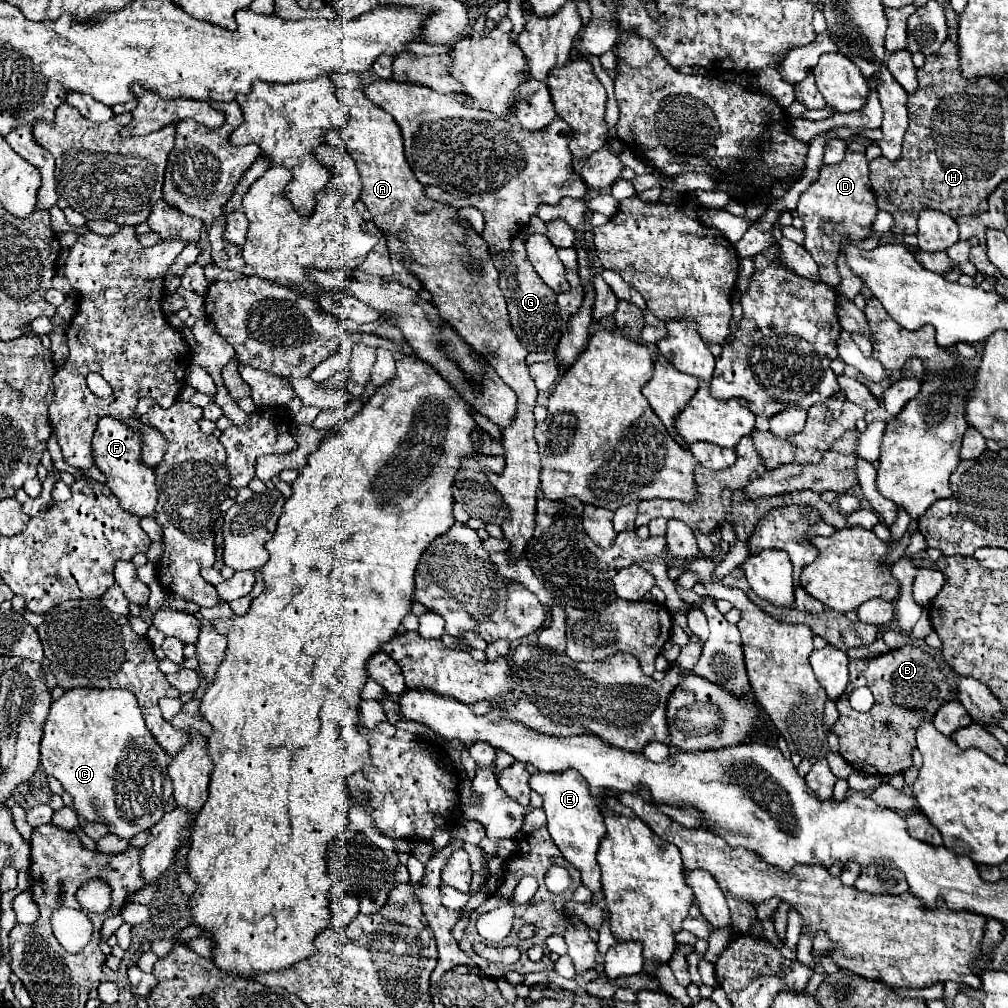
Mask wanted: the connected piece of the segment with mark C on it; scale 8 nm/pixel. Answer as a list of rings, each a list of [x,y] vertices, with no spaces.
[[[76,688],[64,692],[60,700],[52,702],[44,724],[40,754],[40,764],[46,774],[60,780],[62,788],[74,798],[76,814],[86,822],[106,824],[110,834],[118,838],[132,840],[136,834],[150,830],[164,816],[164,806],[172,798],[172,784],[168,778],[168,764],[172,758],[166,756],[166,752],[154,744],[150,732],[146,732],[138,702],[128,690]]]

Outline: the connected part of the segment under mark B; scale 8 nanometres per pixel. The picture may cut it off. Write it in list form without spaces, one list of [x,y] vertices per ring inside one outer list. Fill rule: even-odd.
[[[914,642],[870,660],[850,660],[850,684],[836,702],[840,716],[832,726],[832,732],[840,740],[840,756],[864,774],[892,776],[904,772],[912,766],[918,724],[924,718],[932,718],[936,708],[950,698],[950,684],[938,668],[936,658]],[[858,686],[866,686],[876,698],[876,704],[866,714],[852,710],[848,702],[848,694]]]

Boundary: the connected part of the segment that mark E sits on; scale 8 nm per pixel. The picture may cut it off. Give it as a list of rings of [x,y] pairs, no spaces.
[[[538,772],[536,776],[530,778],[530,788],[542,796],[542,808],[548,816],[548,832],[554,844],[560,848],[566,862],[570,862],[580,872],[580,880],[590,892],[594,894],[600,892],[602,882],[596,854],[600,848],[600,840],[606,834],[606,826],[604,816],[600,814],[596,798],[590,794],[586,780],[578,776],[578,772],[562,772],[562,774]]]

